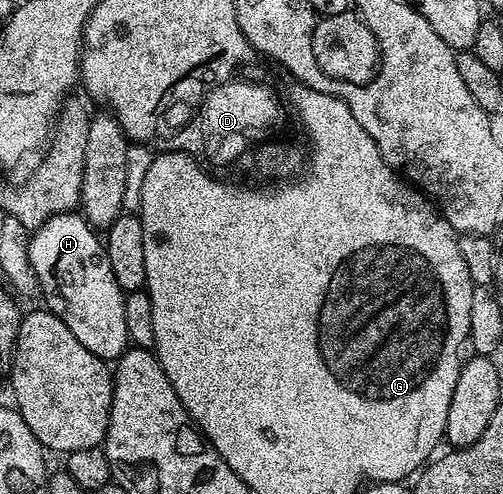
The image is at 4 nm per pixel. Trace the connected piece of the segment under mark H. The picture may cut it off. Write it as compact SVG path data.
M80 213L52 215L29 235L30 263L47 310L75 333L83 349L91 349L100 359L116 361L130 346L123 314L125 295L116 283L104 242L97 240L97 235Z

